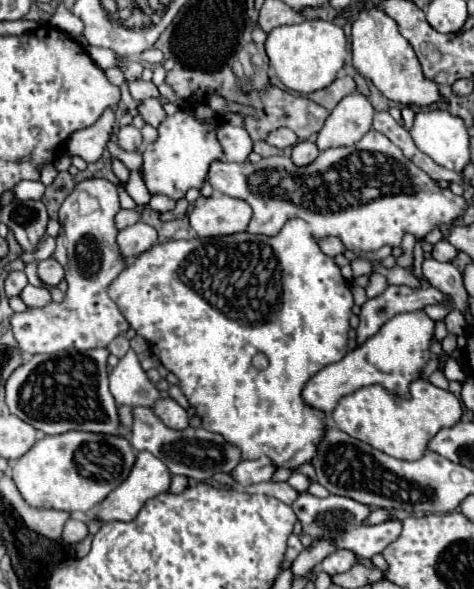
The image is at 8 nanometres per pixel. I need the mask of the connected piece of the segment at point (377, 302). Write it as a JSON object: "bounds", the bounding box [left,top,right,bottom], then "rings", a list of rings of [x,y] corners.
{"bounds":[357,285,449,345],"rings":[[[389,285],[381,295],[367,299],[361,305],[357,343],[361,345],[365,339],[375,335],[379,331],[379,327],[397,313],[419,311],[425,305],[439,305],[439,303],[447,303],[447,301],[449,301],[447,295],[443,295],[437,287],[409,289],[409,287]]]}

